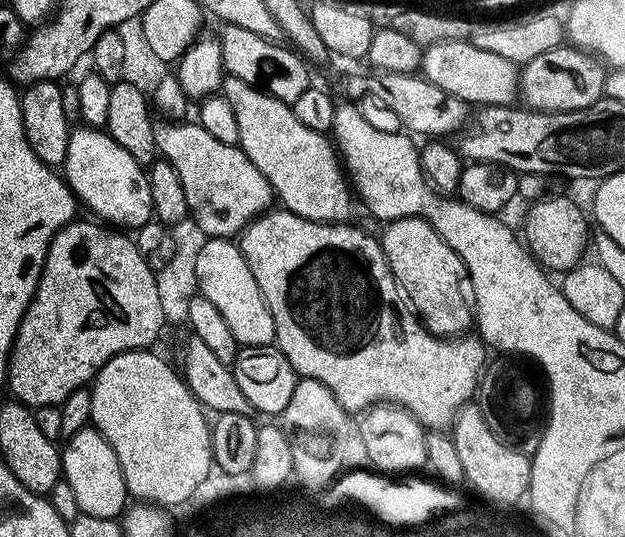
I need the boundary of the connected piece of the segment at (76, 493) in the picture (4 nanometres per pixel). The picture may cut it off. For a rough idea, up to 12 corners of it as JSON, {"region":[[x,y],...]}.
{"region":[[99,430],[64,442],[64,484],[82,514],[127,508],[125,476]]}

